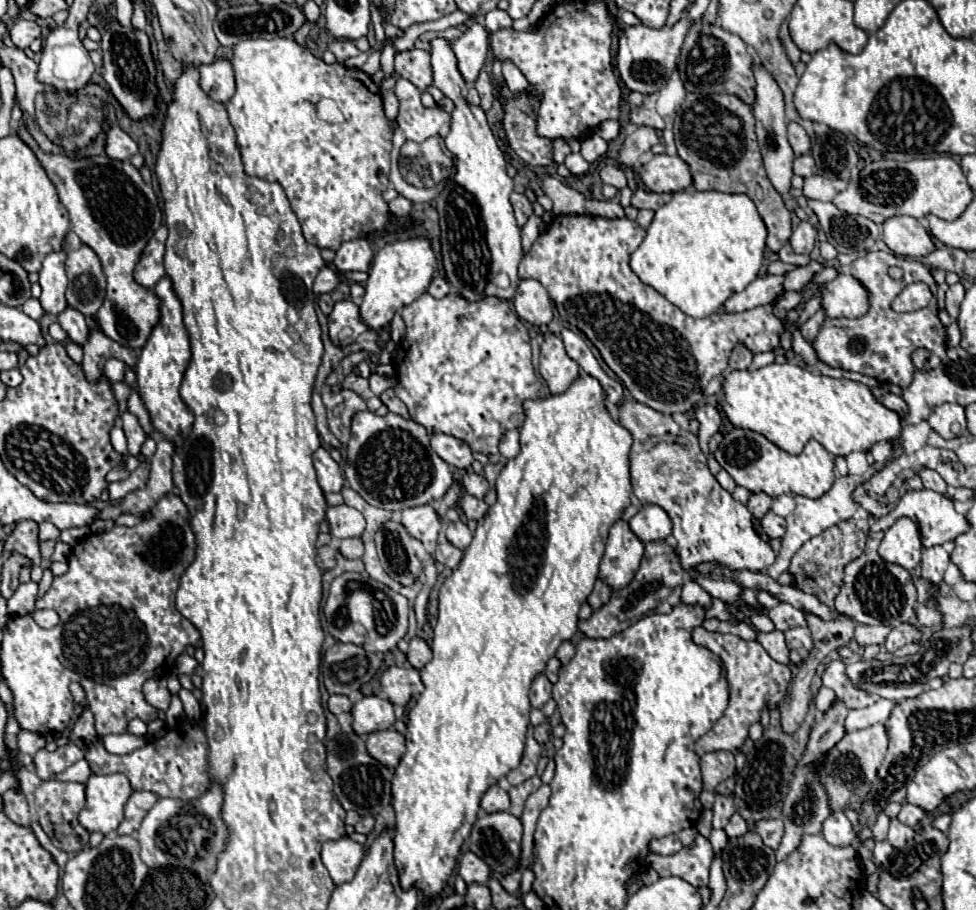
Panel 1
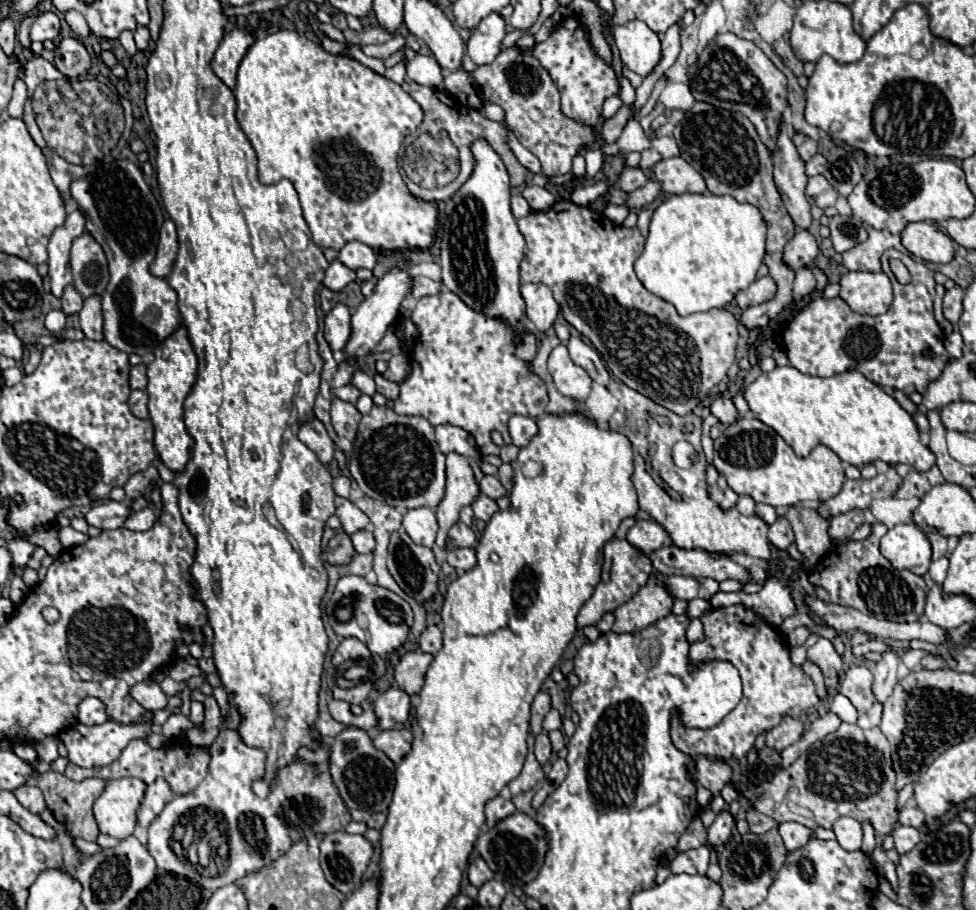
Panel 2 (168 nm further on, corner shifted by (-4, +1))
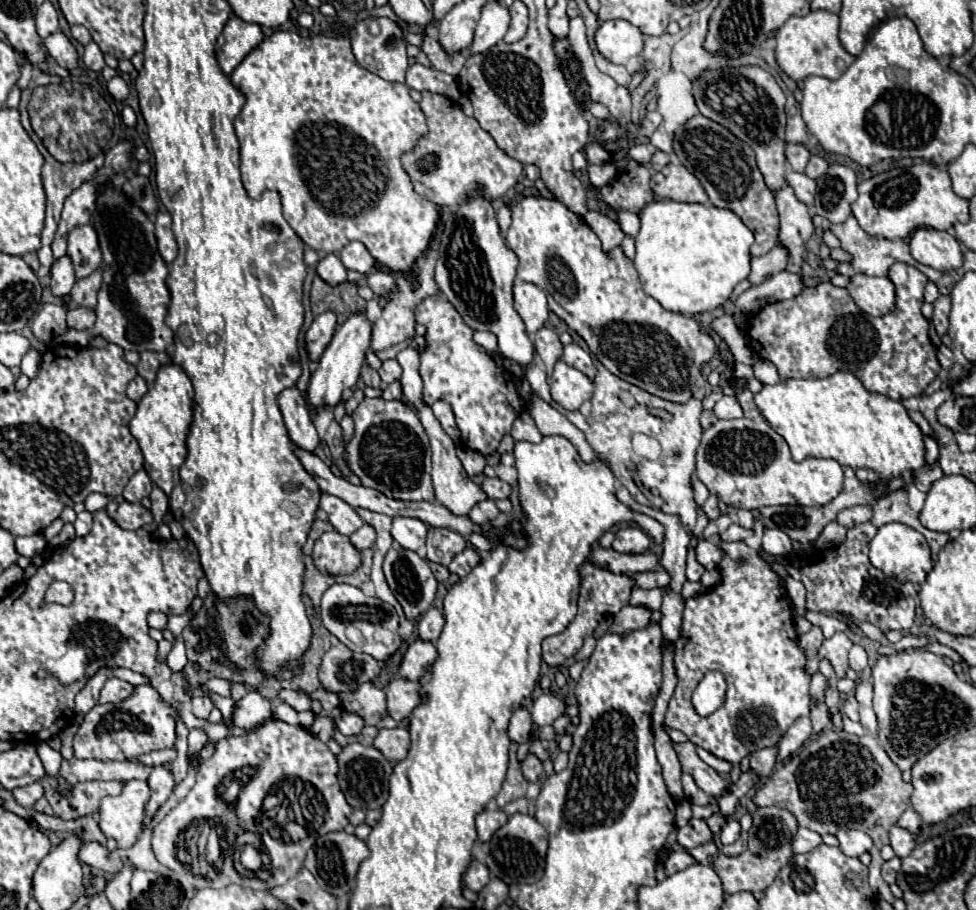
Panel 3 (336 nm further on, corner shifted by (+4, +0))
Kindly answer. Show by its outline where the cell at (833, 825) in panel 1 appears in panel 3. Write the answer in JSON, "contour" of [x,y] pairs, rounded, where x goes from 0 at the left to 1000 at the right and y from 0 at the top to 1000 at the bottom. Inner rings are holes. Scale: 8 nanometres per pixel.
{"contour":[[[860,911],[856,920],[860,922],[860,933],[870,942],[880,942],[882,937],[890,935],[894,929],[892,920],[878,911]]]}

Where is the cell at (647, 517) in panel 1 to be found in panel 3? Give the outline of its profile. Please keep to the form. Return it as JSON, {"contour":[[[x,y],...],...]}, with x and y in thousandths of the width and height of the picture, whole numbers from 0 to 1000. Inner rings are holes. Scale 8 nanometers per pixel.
{"contour":[[[636,577],[630,584],[628,603],[634,608],[659,608],[665,603],[665,588],[653,577]]]}

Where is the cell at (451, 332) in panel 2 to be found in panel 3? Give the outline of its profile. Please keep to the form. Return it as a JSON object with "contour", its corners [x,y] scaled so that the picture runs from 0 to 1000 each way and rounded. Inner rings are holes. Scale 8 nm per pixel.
{"contour":[[[452,322],[433,329],[425,337],[425,353],[438,359],[435,381],[429,388],[429,410],[435,421],[433,441],[438,441],[438,445],[444,445],[450,438],[458,441],[466,454],[472,487],[493,500],[507,498],[513,482],[524,474],[528,458],[532,458],[540,445],[532,434],[530,416],[511,403],[507,395],[485,375],[485,362]]]}

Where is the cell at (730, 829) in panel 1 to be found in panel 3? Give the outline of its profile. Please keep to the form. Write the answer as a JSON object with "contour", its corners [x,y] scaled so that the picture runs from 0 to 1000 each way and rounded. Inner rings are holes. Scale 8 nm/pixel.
{"contour":[[[745,900],[743,909],[741,909],[741,913],[739,913],[739,926],[741,926],[741,929],[753,926],[753,924],[757,922],[757,913],[759,913],[757,902],[755,902],[755,900]]]}

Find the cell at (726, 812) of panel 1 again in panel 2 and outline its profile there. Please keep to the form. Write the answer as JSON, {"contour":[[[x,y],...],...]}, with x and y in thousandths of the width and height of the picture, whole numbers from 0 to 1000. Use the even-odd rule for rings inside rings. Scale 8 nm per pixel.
{"contour":[[[741,890],[741,892],[733,899],[733,903],[726,908],[724,930],[735,932],[735,930],[743,927],[743,925],[747,923],[747,919],[749,919],[751,910],[753,910],[753,901],[751,901],[751,897],[749,897],[747,892],[743,892],[743,890]]]}

